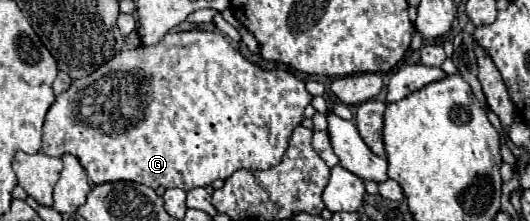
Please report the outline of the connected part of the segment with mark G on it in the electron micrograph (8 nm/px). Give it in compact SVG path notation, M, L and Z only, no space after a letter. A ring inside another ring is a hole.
M194 27L190 31L178 31L178 33L166 33L158 45L138 45L134 49L120 51L114 55L108 63L104 63L100 69L90 73L88 77L72 81L70 89L60 93L46 115L44 125L44 139L42 139L42 153L50 157L62 157L64 153L70 153L78 157L80 165L84 167L88 175L88 183L92 187L108 183L108 181L134 181L144 183L152 189L162 187L180 187L184 191L196 189L196 187L208 187L216 179L228 179L238 169L270 169L276 167L282 161L282 155L288 147L290 135L296 125L304 119L306 105L312 103L312 95L306 91L306 85L302 79L296 79L286 69L264 69L258 63L252 63L244 59L222 33L218 31L206 31L200 27Z

